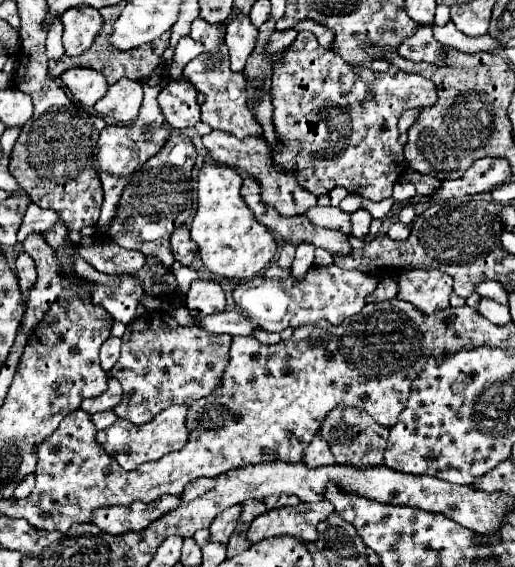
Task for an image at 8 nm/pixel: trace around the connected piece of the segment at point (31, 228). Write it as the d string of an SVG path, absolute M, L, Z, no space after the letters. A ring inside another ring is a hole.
M30 203L17 233L17 242L22 244L30 232L43 233L48 228L54 228L54 224L64 224L64 222L51 209L42 209L34 203Z

